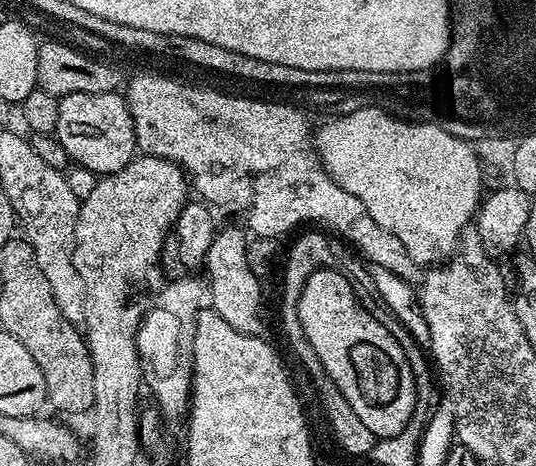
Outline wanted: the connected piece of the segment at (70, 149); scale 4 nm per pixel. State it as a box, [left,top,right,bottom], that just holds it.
[56,93,138,176]

